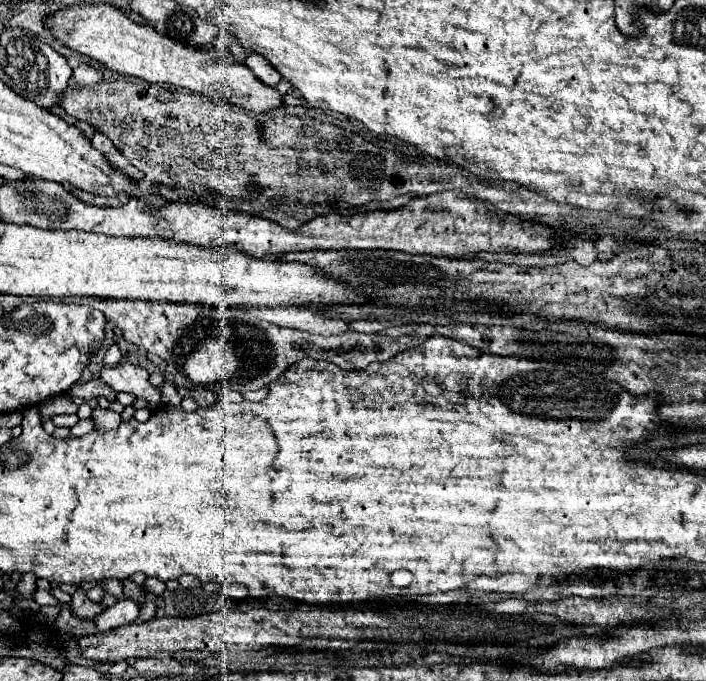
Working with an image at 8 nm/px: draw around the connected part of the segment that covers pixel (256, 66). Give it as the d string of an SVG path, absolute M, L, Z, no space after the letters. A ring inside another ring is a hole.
M249 54L247 60L245 60L245 66L267 86L277 86L279 80L281 80L281 74L259 54Z

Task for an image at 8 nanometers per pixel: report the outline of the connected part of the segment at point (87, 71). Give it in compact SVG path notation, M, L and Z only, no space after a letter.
M79 64L77 70L73 72L71 80L69 80L69 86L73 86L73 88L83 88L83 86L91 86L91 84L99 82L101 78L103 78L103 74L101 74L97 68L93 68L93 66L89 66L89 64Z

